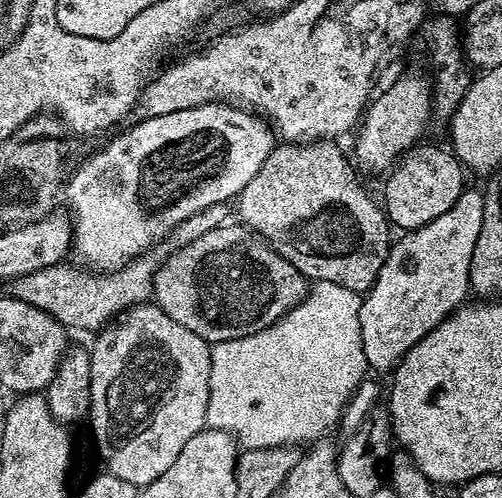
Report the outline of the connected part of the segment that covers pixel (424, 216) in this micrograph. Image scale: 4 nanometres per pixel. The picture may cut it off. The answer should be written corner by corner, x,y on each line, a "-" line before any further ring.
418,145
405,152
387,175
383,210
390,224
394,228
401,227
402,232
413,231
435,221
439,213
447,213
466,186
466,172
452,150
425,146

